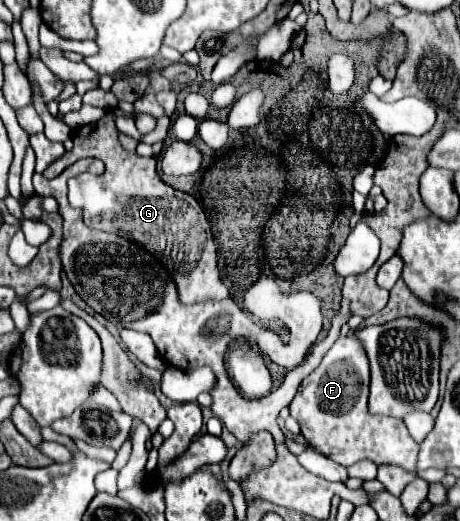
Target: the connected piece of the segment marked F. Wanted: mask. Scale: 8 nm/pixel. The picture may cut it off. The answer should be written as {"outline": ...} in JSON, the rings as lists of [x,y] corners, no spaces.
{"outline":[[[339,337],[325,353],[321,365],[301,383],[297,397],[289,405],[289,413],[299,421],[305,445],[333,459],[343,467],[351,467],[363,459],[379,465],[395,465],[405,471],[417,471],[419,443],[409,437],[401,419],[371,415],[367,409],[369,393],[369,361],[361,343],[353,337]]]}

